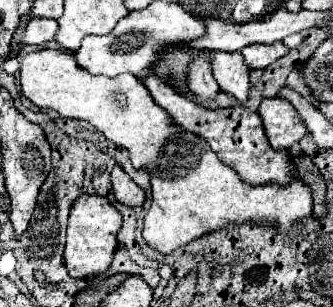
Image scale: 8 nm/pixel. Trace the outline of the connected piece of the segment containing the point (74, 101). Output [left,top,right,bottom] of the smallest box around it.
[20,49,312,253]

